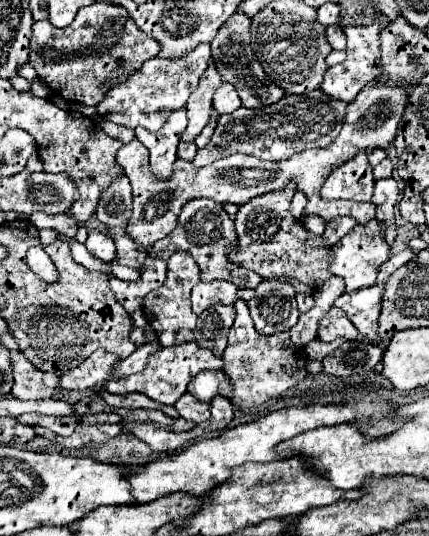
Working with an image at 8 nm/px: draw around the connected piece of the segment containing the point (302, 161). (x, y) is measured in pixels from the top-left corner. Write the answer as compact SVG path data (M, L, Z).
M370 82L370 84L366 84L366 88L360 90L356 100L346 106L346 118L344 118L342 130L328 148L302 150L284 162L264 162L254 156L234 154L234 156L222 158L204 168L196 168L192 162L178 158L176 166L174 166L174 176L166 182L160 182L152 176L148 152L134 138L132 142L124 144L116 154L116 162L122 166L122 170L130 178L132 194L134 194L134 208L126 222L126 234L130 234L136 244L150 248L154 242L168 236L176 228L176 218L178 218L182 204L186 204L192 198L212 198L218 204L232 202L232 204L240 206L240 204L250 202L250 198L262 196L264 192L284 190L290 182L296 182L296 190L304 192L308 198L308 204L304 208L306 216L316 214L324 220L330 220L334 216L352 216L352 218L356 218L358 224L366 224L368 220L374 218L376 206L372 202L322 200L320 188L322 188L324 180L328 178L328 174L334 172L334 168L342 166L346 160L354 158L356 152L366 150L366 148L388 150L390 142L394 142L394 136L398 130L398 120L402 118L402 112L406 108L406 98L408 96L402 96L402 90L394 88L394 84Z

